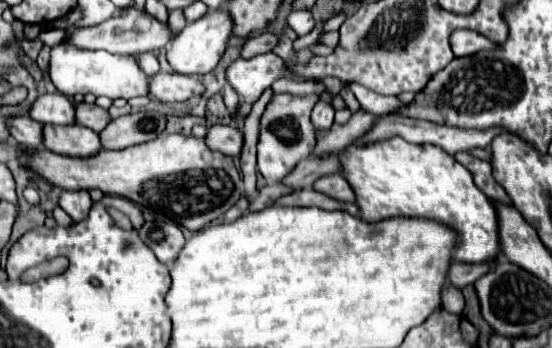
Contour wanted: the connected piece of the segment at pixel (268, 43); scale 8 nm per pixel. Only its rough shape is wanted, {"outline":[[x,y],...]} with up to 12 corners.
{"outline":[[278,34],[252,36],[242,46],[242,58],[272,52]]}

